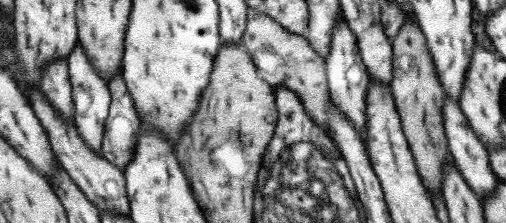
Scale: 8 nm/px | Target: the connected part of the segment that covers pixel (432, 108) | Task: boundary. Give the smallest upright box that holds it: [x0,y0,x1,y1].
[390,19,449,198]

